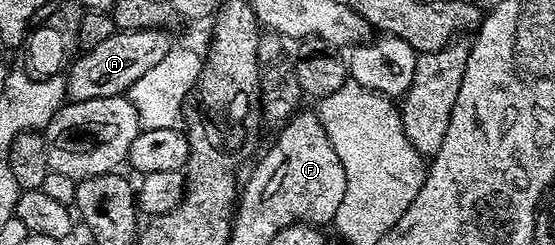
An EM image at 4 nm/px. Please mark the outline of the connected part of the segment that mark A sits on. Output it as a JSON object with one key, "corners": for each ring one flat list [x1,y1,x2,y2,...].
{"corners":[[166,29,120,30,97,48,82,51,65,71,65,94,72,102,93,100,94,97,113,97,130,91,131,85,149,68,157,68,172,50,173,42]]}

